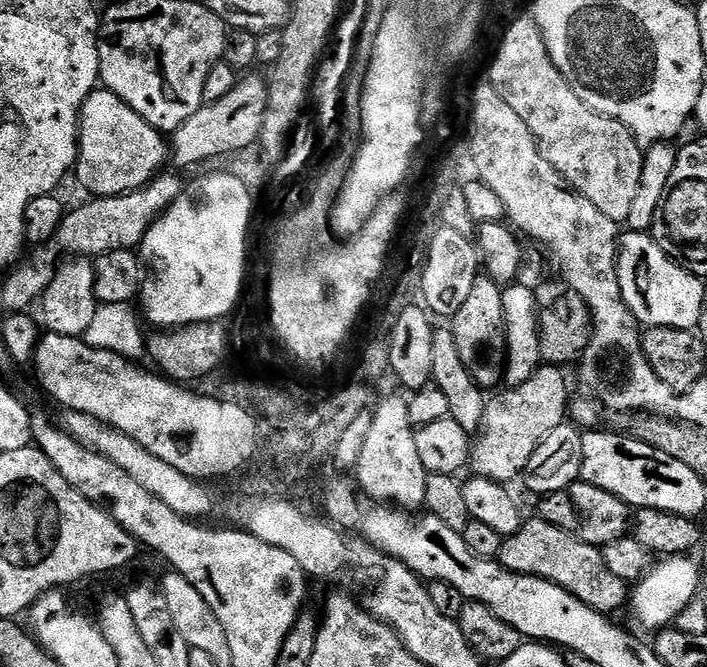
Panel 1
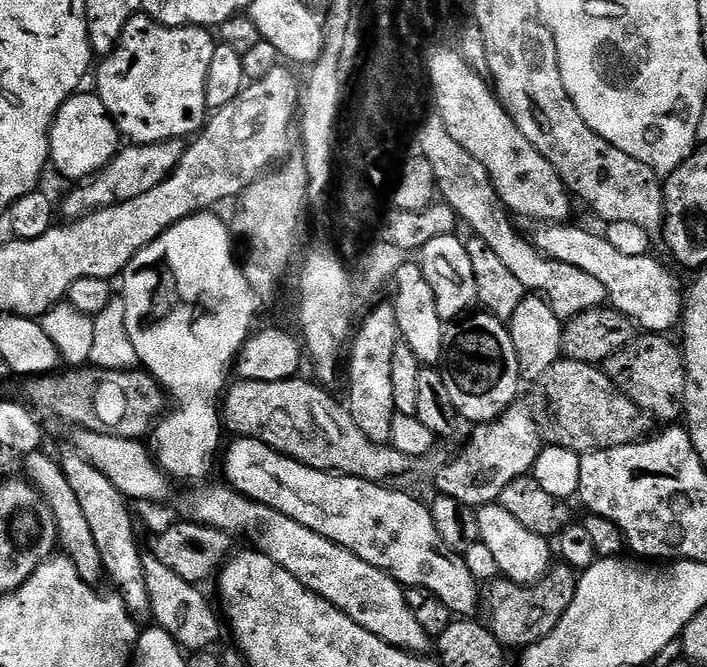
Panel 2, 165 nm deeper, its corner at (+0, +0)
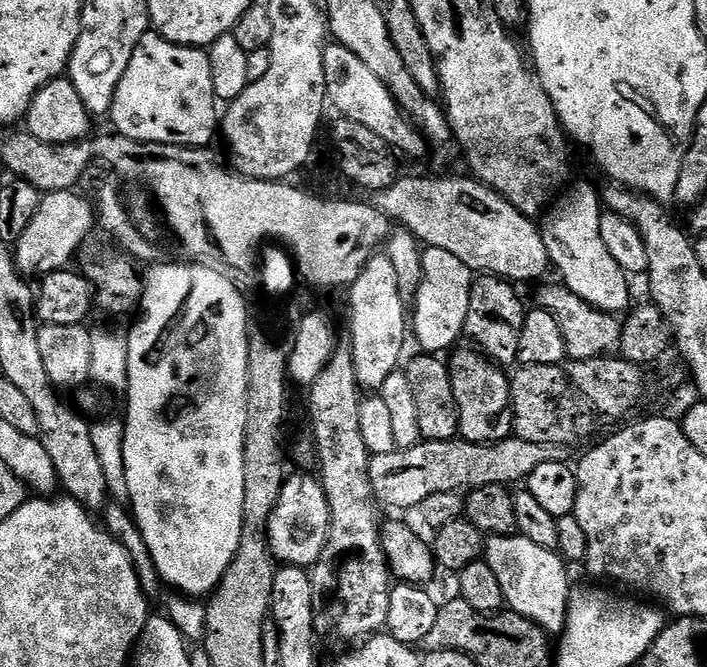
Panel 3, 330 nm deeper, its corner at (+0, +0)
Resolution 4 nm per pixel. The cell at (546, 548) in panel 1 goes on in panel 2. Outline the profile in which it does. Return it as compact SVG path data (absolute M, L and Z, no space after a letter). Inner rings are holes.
M560 562L549 567L548 573L534 584L515 584L514 581L503 578L487 581L482 588L482 612L484 608L483 619L488 631L508 650L525 650L538 643L554 630L555 624L570 606L571 598L575 594L577 577L573 569Z

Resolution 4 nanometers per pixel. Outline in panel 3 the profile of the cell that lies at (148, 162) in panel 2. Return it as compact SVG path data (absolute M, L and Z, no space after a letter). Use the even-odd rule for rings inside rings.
M76 190L49 192L41 195L38 214L26 226L26 234L14 246L14 259L20 275L25 278L43 278L52 272L69 267L72 255L84 244L84 239L95 229L98 217L93 201Z

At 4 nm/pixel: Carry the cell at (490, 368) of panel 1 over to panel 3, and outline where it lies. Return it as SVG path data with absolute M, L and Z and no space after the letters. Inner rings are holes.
M472 346L467 347L457 347L446 360L450 386L454 386L456 409L460 415L459 435L471 444L497 444L500 440L508 439L514 432L510 411L510 376L501 365L493 364L483 352Z

